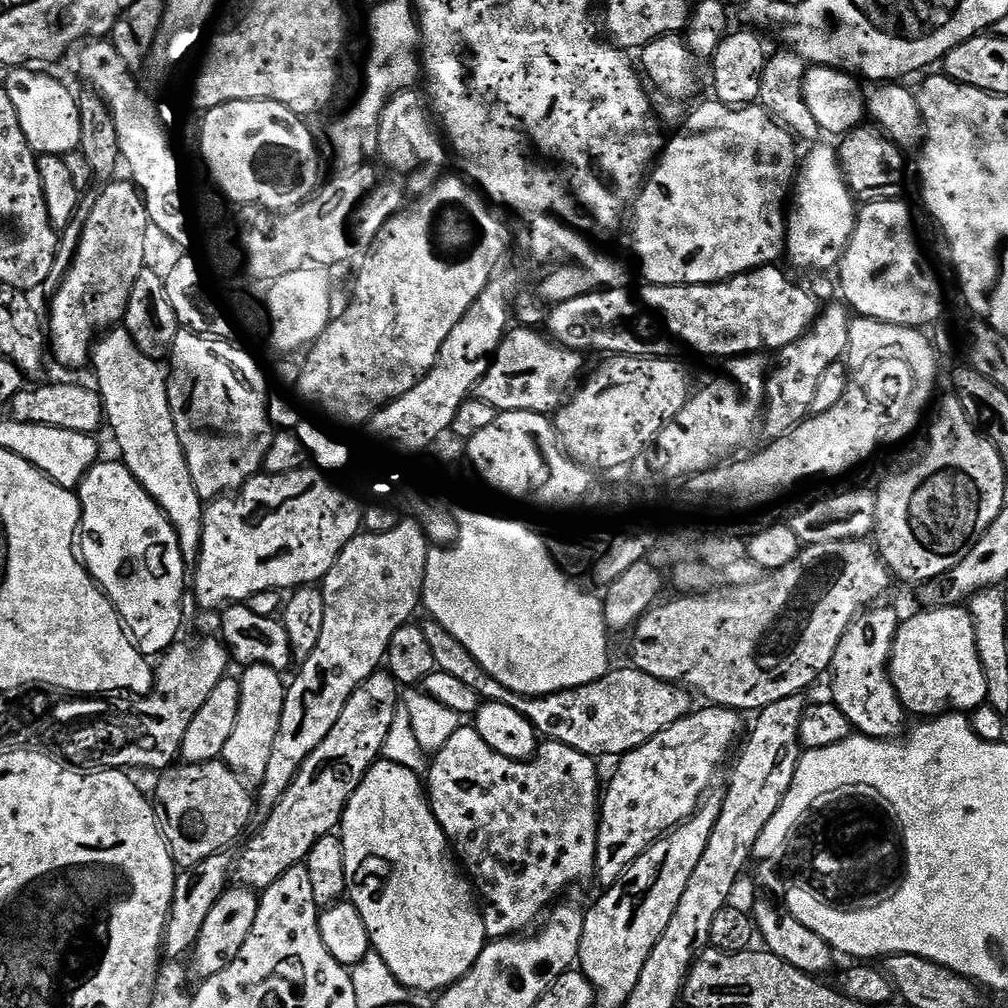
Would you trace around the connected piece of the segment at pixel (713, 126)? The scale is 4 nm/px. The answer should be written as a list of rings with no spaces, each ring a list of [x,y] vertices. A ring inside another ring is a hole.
[[[709,98],[705,104],[700,104],[692,113],[688,116],[688,121],[680,128],[680,133],[673,138],[672,141],[665,143],[663,145],[662,151],[659,153],[658,159],[655,161],[654,167],[649,171],[644,187],[640,189],[634,203],[630,208],[630,216],[632,212],[632,252],[636,255],[636,260],[640,263],[640,272],[645,277],[643,278],[649,284],[722,284],[735,278],[735,276],[741,276],[744,272],[753,272],[755,268],[766,268],[777,263],[776,260],[779,256],[783,257],[786,252],[786,207],[784,208],[784,203],[789,203],[790,193],[794,188],[794,181],[796,178],[796,173],[798,171],[798,152],[796,156],[796,148],[794,145],[794,137],[792,133],[788,132],[781,126],[777,124],[771,116],[768,115],[766,109],[759,106],[745,106],[743,108],[733,108],[731,104],[721,104],[719,100],[715,98]]]

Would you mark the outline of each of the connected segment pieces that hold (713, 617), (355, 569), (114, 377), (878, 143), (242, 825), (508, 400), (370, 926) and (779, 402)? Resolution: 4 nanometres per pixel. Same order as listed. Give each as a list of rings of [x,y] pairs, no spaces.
[[[867,539],[863,540],[835,540],[834,542],[822,542],[821,544],[810,544],[801,547],[800,552],[794,558],[794,562],[786,562],[777,572],[767,573],[763,579],[753,584],[744,584],[741,588],[724,590],[721,596],[700,596],[704,594],[686,594],[682,600],[674,604],[668,604],[665,608],[661,606],[653,607],[651,612],[644,615],[640,623],[636,625],[632,636],[632,660],[635,671],[644,672],[650,678],[663,681],[668,685],[683,685],[685,689],[691,690],[697,696],[705,696],[709,705],[718,708],[727,708],[737,714],[752,712],[759,714],[765,708],[774,706],[791,696],[798,696],[807,693],[807,688],[819,678],[827,673],[832,666],[832,659],[839,648],[848,628],[869,606],[875,605],[879,596],[884,596],[888,592],[888,587],[894,584],[894,577],[888,571],[880,558],[880,553]]]
[[[414,518],[401,519],[400,525],[386,534],[358,534],[338,554],[334,566],[324,575],[319,585],[320,605],[322,606],[322,626],[318,634],[318,644],[314,654],[300,665],[300,673],[287,685],[282,706],[282,718],[274,734],[274,746],[270,750],[270,762],[266,762],[266,778],[261,782],[258,795],[258,808],[261,813],[272,811],[277,802],[286,794],[294,778],[300,773],[302,762],[314,754],[314,746],[330,734],[334,722],[342,715],[342,706],[350,702],[350,694],[366,682],[375,672],[381,671],[385,663],[390,638],[409,623],[416,608],[421,607],[424,590],[426,562],[430,551],[430,541],[424,534],[424,527]]]
[[[112,330],[101,336],[104,337],[101,340],[99,337],[91,345],[90,367],[92,366],[92,376],[96,379],[94,392],[102,409],[102,420],[104,424],[108,423],[108,432],[116,443],[116,452],[121,460],[119,463],[135,481],[141,493],[164,511],[164,516],[172,523],[181,546],[188,548],[192,544],[193,547],[200,539],[202,520],[188,501],[190,492],[182,479],[181,469],[178,464],[176,469],[176,464],[172,461],[174,448],[170,443],[170,428],[166,423],[161,397],[160,400],[156,397],[156,388],[144,369],[145,361],[127,332]]]
[[[861,126],[843,137],[838,157],[844,182],[857,201],[899,200],[904,192],[904,156],[901,145],[888,139],[875,126]]]
[[[223,762],[173,766],[157,780],[154,819],[177,869],[193,868],[206,858],[228,852],[252,820],[253,797],[248,797],[249,789],[238,783]]]
[[[513,327],[498,346],[492,365],[476,383],[475,399],[490,402],[490,406],[494,406],[497,413],[555,413],[573,391],[577,383],[576,375],[585,371],[584,360],[581,353],[561,348],[555,340],[535,327]]]
[[[390,766],[380,767],[372,767],[362,778],[362,782],[356,787],[354,794],[350,798],[350,802],[346,806],[344,817],[340,820],[338,835],[342,844],[342,850],[344,851],[344,861],[346,862],[346,886],[348,887],[346,900],[347,903],[356,907],[358,914],[362,918],[362,922],[366,926],[371,951],[387,966],[390,974],[394,974],[396,981],[399,984],[403,984],[405,988],[411,990],[413,993],[433,992],[433,994],[439,994],[444,989],[452,987],[452,985],[461,980],[472,969],[474,962],[478,962],[478,958],[482,954],[484,945],[488,940],[482,908],[478,903],[477,897],[474,895],[474,889],[471,883],[465,879],[461,869],[458,867],[457,861],[450,855],[448,839],[444,836],[442,826],[438,826],[438,822],[434,818],[432,805],[428,803],[421,779],[419,782],[418,779],[412,778],[402,768],[393,768]]]
[[[843,303],[828,304],[819,309],[812,328],[798,342],[790,342],[790,346],[779,349],[775,353],[776,361],[771,361],[768,370],[768,381],[764,391],[762,428],[769,441],[786,435],[807,420],[810,413],[810,402],[826,366],[837,363],[847,350],[848,325],[850,312]]]

